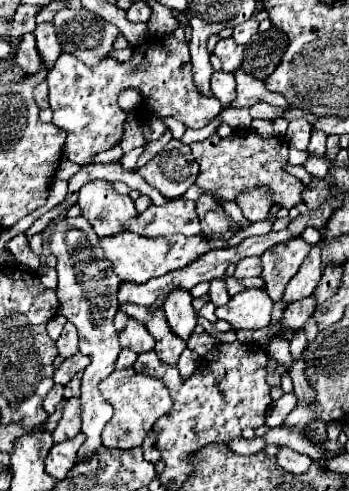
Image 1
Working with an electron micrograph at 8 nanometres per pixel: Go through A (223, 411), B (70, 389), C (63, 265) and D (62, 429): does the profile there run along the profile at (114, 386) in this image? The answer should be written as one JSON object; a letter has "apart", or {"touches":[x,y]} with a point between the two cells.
{"A":{"touches":[163,385]},"B":"apart","C":{"touches":[107,403]},"D":"apart"}

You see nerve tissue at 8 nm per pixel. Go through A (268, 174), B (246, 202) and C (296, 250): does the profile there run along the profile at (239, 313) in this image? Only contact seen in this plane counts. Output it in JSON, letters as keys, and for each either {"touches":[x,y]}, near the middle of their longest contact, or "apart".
{"A":"apart","B":"apart","C":{"touches":[269,296]}}

